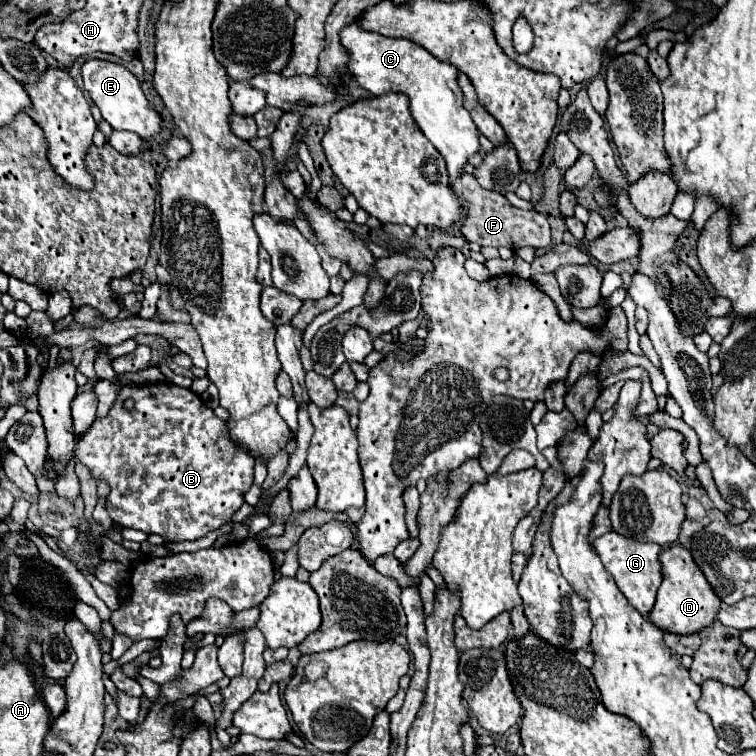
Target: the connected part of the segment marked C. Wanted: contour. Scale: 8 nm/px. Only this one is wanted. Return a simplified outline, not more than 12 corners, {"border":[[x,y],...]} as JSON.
{"border":[[340,31],[372,95],[408,95],[450,181],[478,153],[458,71],[414,41]]}

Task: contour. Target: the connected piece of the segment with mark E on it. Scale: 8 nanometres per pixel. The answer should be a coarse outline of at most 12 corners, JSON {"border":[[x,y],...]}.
{"border":[[88,59],[82,79],[112,129],[160,133],[140,81],[126,67]]}

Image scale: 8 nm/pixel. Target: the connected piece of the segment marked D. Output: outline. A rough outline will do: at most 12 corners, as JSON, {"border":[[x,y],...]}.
{"border":[[680,543],[660,553],[650,621],[672,633],[710,625],[720,599]]}

